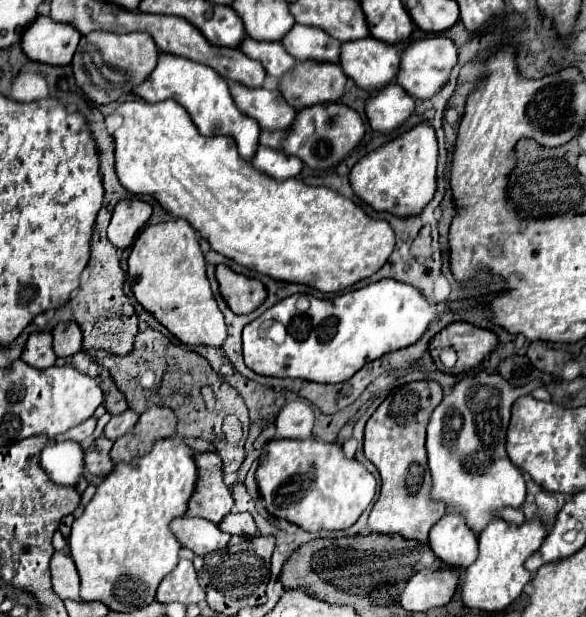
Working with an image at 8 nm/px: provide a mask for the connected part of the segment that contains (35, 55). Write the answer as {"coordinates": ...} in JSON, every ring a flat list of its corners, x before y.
{"coordinates":[[38,17,22,37,22,49,32,61,48,65,70,65,80,41,80,31,70,23,58,23,50,17]]}

